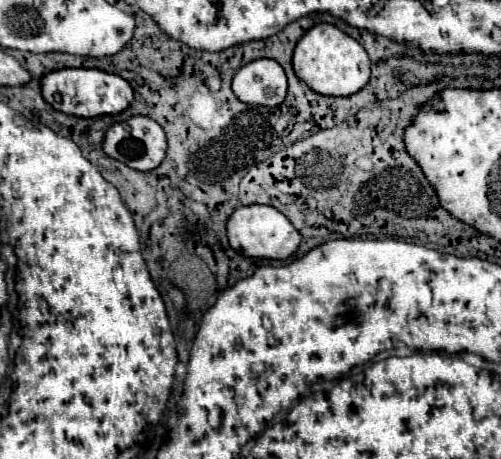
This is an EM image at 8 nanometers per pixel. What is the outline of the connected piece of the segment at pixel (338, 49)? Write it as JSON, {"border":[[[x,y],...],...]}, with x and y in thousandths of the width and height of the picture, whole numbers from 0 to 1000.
{"border":[[[633,52],[609,70],[609,78],[589,100],[585,148],[597,174],[649,209],[701,209],[717,200],[741,166],[729,105],[665,52]]]}

